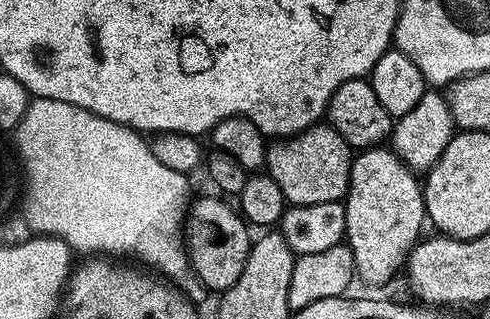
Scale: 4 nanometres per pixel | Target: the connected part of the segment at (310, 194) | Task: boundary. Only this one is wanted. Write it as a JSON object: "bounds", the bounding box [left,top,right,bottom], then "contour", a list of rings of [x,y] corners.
{"bounds":[265,124,353,205],"contour":[[[330,124],[312,125],[303,133],[275,139],[268,144],[265,172],[281,187],[292,205],[343,201],[349,188],[353,150],[347,140]]]}

